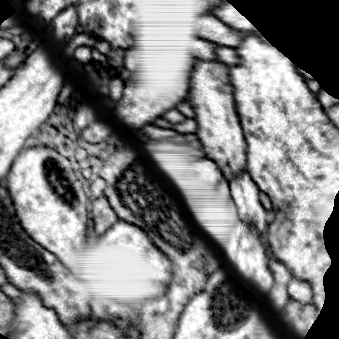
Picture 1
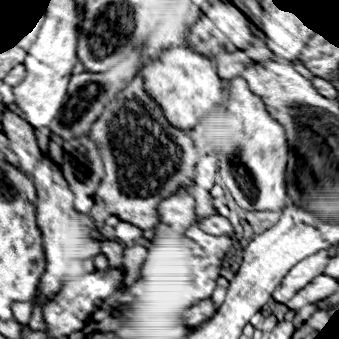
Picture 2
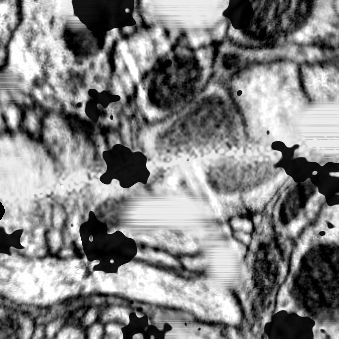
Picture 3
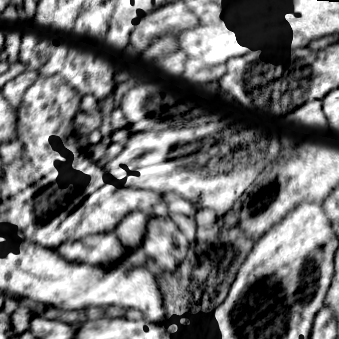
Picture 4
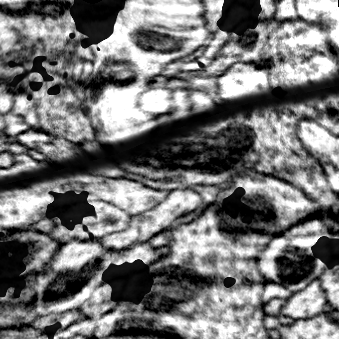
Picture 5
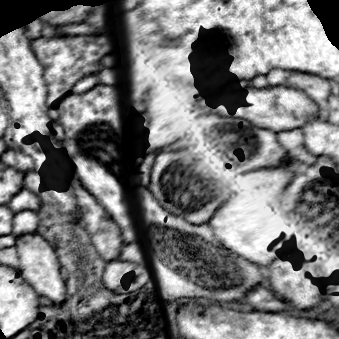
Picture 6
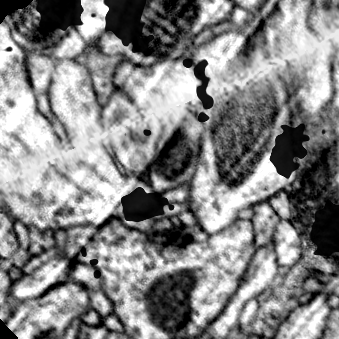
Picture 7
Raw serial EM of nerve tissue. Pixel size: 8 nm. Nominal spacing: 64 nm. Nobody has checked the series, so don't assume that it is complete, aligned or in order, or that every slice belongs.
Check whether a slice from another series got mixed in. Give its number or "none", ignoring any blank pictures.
5

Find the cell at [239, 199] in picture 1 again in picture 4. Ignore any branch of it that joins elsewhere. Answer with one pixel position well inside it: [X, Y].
[175, 18]

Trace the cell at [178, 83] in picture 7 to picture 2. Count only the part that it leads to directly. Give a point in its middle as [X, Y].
[186, 89]

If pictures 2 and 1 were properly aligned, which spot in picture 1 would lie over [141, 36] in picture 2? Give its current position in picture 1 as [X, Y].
[198, 301]

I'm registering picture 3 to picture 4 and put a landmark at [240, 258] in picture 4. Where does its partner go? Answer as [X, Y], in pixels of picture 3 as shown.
[290, 244]

